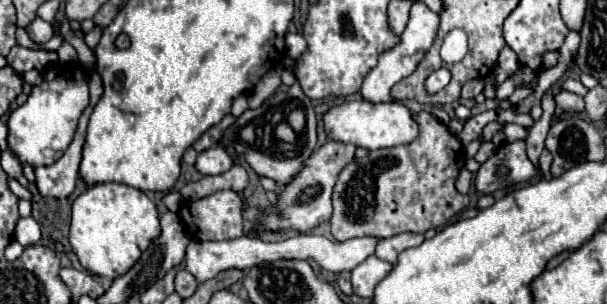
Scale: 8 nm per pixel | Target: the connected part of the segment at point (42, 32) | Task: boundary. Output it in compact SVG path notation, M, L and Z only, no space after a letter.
M36 18L32 24L28 24L26 26L26 32L28 32L28 36L36 42L36 44L46 44L56 32L54 32L54 28L52 28L52 24L50 22L44 22L42 18Z

